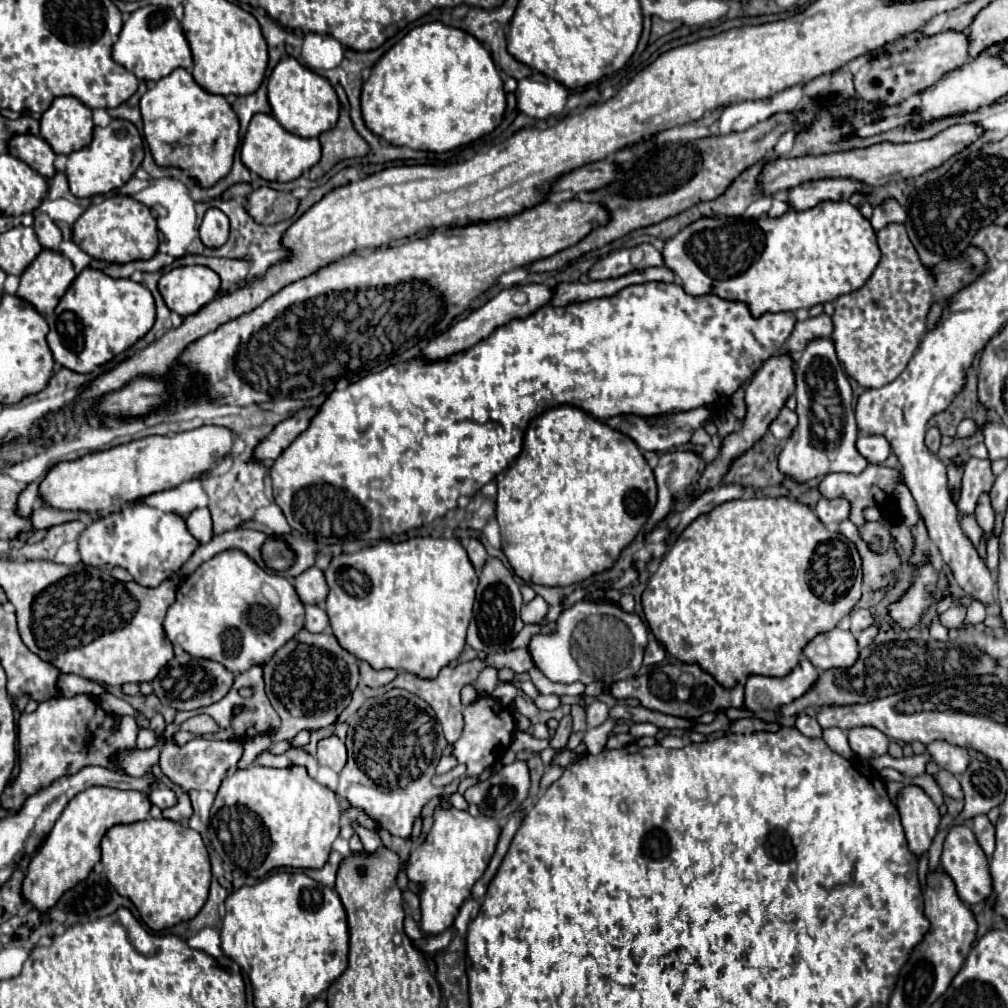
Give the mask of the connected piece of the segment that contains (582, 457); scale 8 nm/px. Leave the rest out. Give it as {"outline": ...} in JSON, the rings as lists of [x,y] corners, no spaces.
{"outline":[[[558,405],[558,407],[552,407],[530,421],[530,425],[524,433],[522,453],[512,461],[512,465],[504,471],[504,477],[498,481],[496,517],[500,523],[500,533],[502,533],[502,551],[508,559],[508,563],[512,565],[514,573],[520,579],[524,579],[526,583],[538,583],[538,585],[548,585],[548,587],[580,583],[580,581],[586,581],[588,577],[592,577],[594,573],[600,573],[600,571],[614,565],[620,551],[638,535],[640,527],[650,517],[654,505],[656,505],[656,481],[654,481],[654,473],[652,473],[650,465],[646,463],[640,447],[628,435],[622,435],[620,431],[608,427],[604,421],[594,419],[590,413],[582,411],[580,407]]]}

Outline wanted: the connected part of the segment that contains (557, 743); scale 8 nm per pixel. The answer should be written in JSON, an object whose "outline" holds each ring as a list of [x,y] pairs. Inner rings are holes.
{"outline":[[[564,715],[560,719],[560,723],[558,723],[558,729],[556,729],[554,737],[550,739],[550,747],[554,747],[554,749],[566,747],[566,741],[568,741],[570,733],[572,733],[572,717],[570,715]]]}

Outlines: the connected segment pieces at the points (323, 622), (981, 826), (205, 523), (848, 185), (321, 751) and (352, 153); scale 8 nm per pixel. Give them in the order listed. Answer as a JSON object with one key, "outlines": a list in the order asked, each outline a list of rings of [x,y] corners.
{"outlines":[[[[306,605],[306,621],[304,627],[314,633],[322,633],[328,627],[328,615],[320,605]]],[[[978,815],[972,819],[972,831],[984,853],[990,857],[994,851],[994,825],[988,821],[986,815]]],[[[206,507],[192,511],[190,517],[186,519],[186,525],[188,531],[198,539],[198,543],[208,543],[212,539],[212,519]]],[[[818,179],[792,187],[788,191],[788,205],[796,211],[804,211],[820,201],[846,201],[854,191],[864,191],[862,183],[852,179]]],[[[336,735],[324,737],[324,739],[318,741],[316,759],[318,759],[320,765],[328,765],[336,773],[340,773],[342,767],[346,765],[346,747],[344,747],[344,743]]],[[[336,85],[334,89],[340,95],[340,105],[342,105],[340,119],[334,129],[330,129],[318,137],[320,145],[322,145],[322,159],[308,171],[308,179],[320,179],[338,161],[350,159],[350,157],[364,157],[370,151],[368,143],[362,137],[358,137],[358,133],[352,127],[350,105],[344,95],[344,89],[340,85]]]]}

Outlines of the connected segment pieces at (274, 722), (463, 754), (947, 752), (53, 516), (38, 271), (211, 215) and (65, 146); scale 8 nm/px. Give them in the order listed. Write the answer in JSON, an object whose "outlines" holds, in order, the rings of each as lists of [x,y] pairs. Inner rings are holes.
{"outlines":[[[[252,667],[244,673],[240,673],[234,681],[234,691],[230,691],[230,695],[226,695],[226,699],[220,699],[218,703],[210,705],[210,707],[202,707],[200,711],[180,711],[176,715],[176,725],[184,723],[186,719],[190,717],[196,717],[196,715],[210,715],[218,725],[220,725],[220,731],[218,733],[208,733],[208,735],[202,735],[204,739],[234,739],[234,741],[248,741],[252,739],[254,735],[258,733],[270,733],[272,729],[278,727],[278,713],[274,711],[274,707],[270,705],[266,693],[264,693],[264,679],[262,679],[262,667]],[[240,687],[250,687],[254,693],[252,697],[244,699],[238,695],[238,689]],[[234,709],[242,709],[240,713],[234,713]]],[[[478,695],[478,699],[464,707],[464,723],[464,733],[454,743],[452,755],[458,759],[460,765],[466,765],[464,777],[478,777],[484,769],[492,767],[498,761],[500,753],[512,743],[514,719],[510,709],[506,709],[498,699]]],[[[934,741],[928,745],[928,751],[938,767],[950,771],[952,775],[960,775],[968,767],[968,751],[964,747],[950,745],[946,741]]],[[[38,507],[30,515],[30,523],[34,529],[50,529],[60,523],[76,521],[78,517],[80,517],[80,513],[76,513],[76,511],[50,511],[46,507]]],[[[42,249],[22,273],[16,295],[32,303],[38,313],[48,315],[54,311],[74,277],[76,271],[68,257],[64,257],[60,251]]],[[[210,207],[200,223],[200,239],[206,247],[222,247],[222,243],[226,243],[228,239],[228,219],[226,215],[216,209],[216,207]]],[[[56,97],[40,119],[40,135],[64,155],[90,145],[92,131],[92,111],[76,97]]]]}

